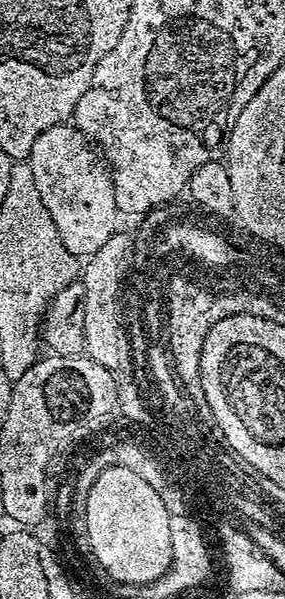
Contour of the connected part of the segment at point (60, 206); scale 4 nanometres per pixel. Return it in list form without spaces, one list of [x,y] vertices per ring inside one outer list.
[[[74,124],[54,126],[37,140],[31,149],[29,159],[33,168],[33,180],[37,180],[37,192],[57,224],[61,242],[76,256],[90,256],[117,233],[115,221],[121,218],[115,199],[115,185],[111,171],[100,151],[90,138],[79,131]]]

